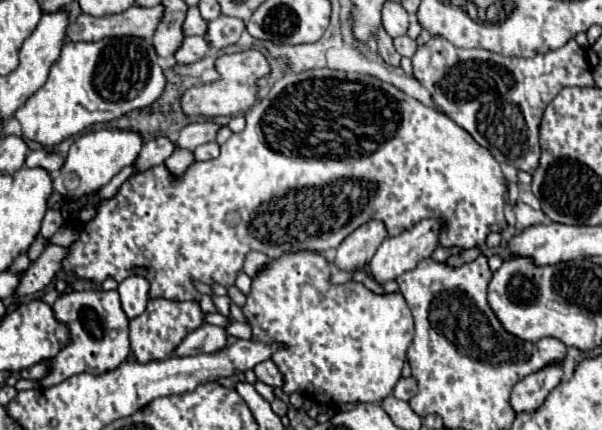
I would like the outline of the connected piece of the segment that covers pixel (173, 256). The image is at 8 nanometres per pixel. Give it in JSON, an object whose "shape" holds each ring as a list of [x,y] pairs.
{"shape":[[[329,68],[321,70],[307,70],[299,74],[285,74],[281,80],[277,80],[269,94],[255,102],[255,106],[245,114],[247,126],[243,132],[233,134],[223,146],[221,154],[215,160],[207,162],[193,162],[191,168],[185,172],[181,180],[173,180],[167,168],[155,166],[147,172],[141,172],[137,176],[131,176],[123,182],[123,186],[117,190],[117,194],[109,200],[99,202],[97,206],[91,204],[89,198],[79,198],[79,202],[85,208],[97,208],[95,220],[87,224],[77,224],[79,240],[69,246],[71,254],[63,260],[63,272],[75,274],[79,278],[87,278],[91,282],[103,282],[107,276],[121,282],[127,276],[139,274],[149,280],[151,298],[171,298],[171,300],[193,300],[197,298],[197,290],[193,286],[193,280],[201,280],[205,284],[219,282],[221,286],[231,286],[237,278],[237,274],[243,268],[243,260],[247,252],[259,250],[267,254],[269,258],[279,258],[283,252],[297,252],[297,250],[317,250],[317,252],[329,252],[337,248],[343,238],[347,238],[353,230],[359,228],[359,224],[365,224],[367,220],[381,220],[385,222],[389,236],[397,236],[405,232],[407,228],[415,226],[423,218],[439,218],[445,222],[445,232],[441,234],[441,246],[461,246],[461,248],[483,248],[485,238],[489,232],[501,232],[507,226],[505,220],[505,194],[507,194],[507,182],[501,174],[499,162],[491,156],[491,152],[483,146],[479,146],[469,132],[465,132],[461,126],[457,126],[449,116],[423,106],[415,98],[405,96],[401,90],[397,90],[393,84],[381,82],[379,78],[373,78],[369,74],[345,74]]]}

